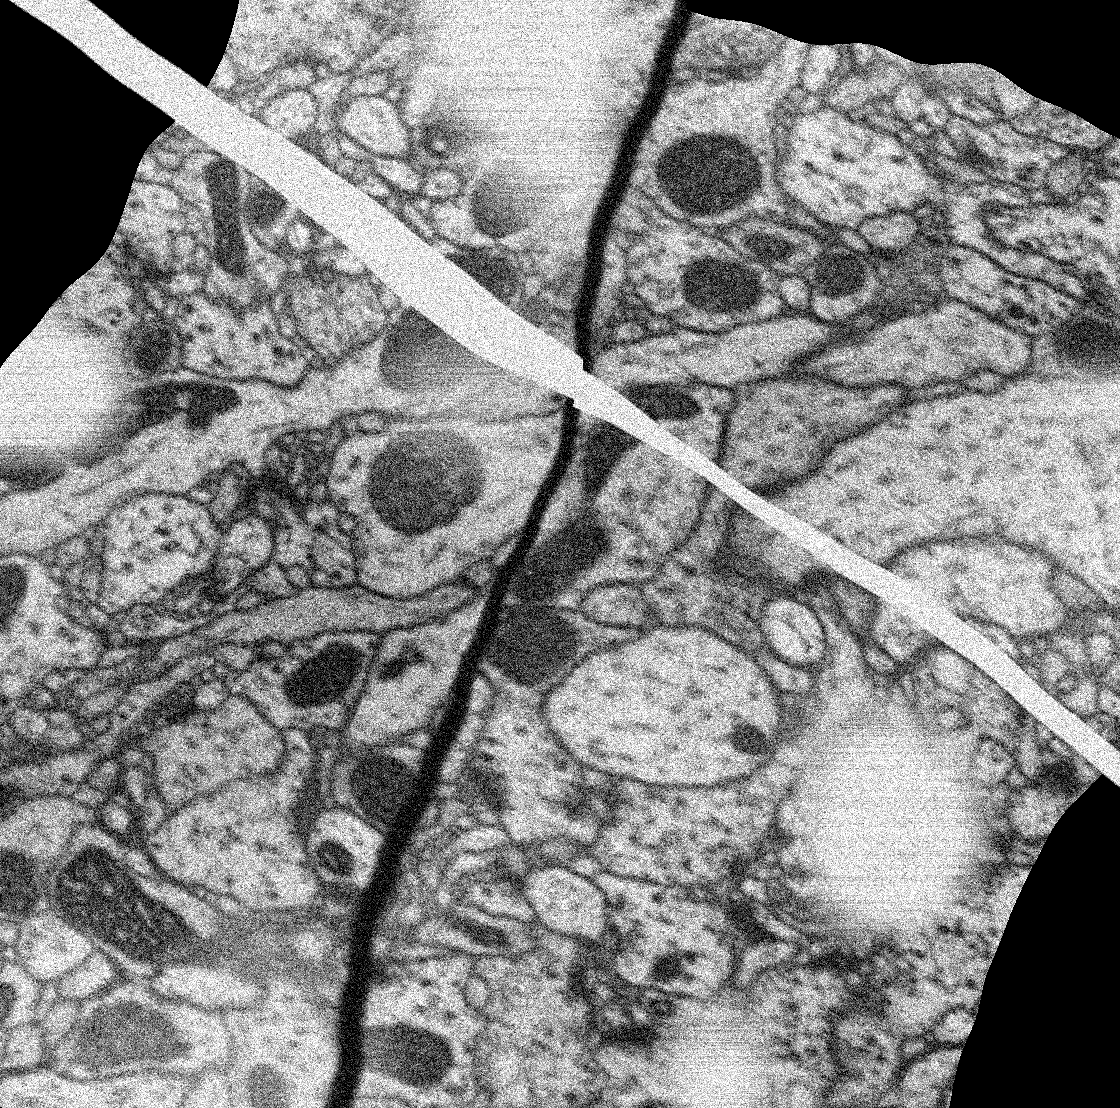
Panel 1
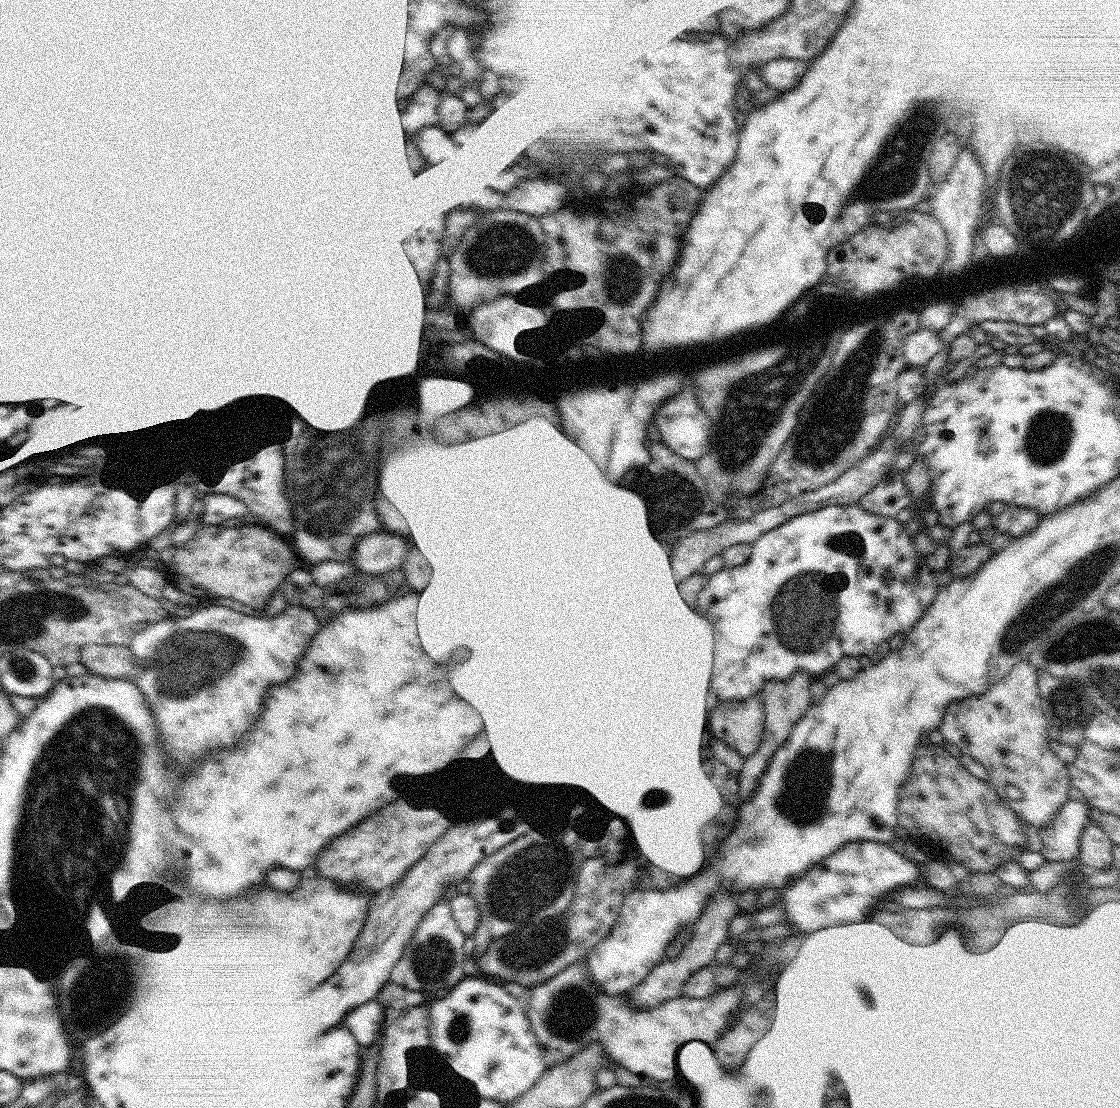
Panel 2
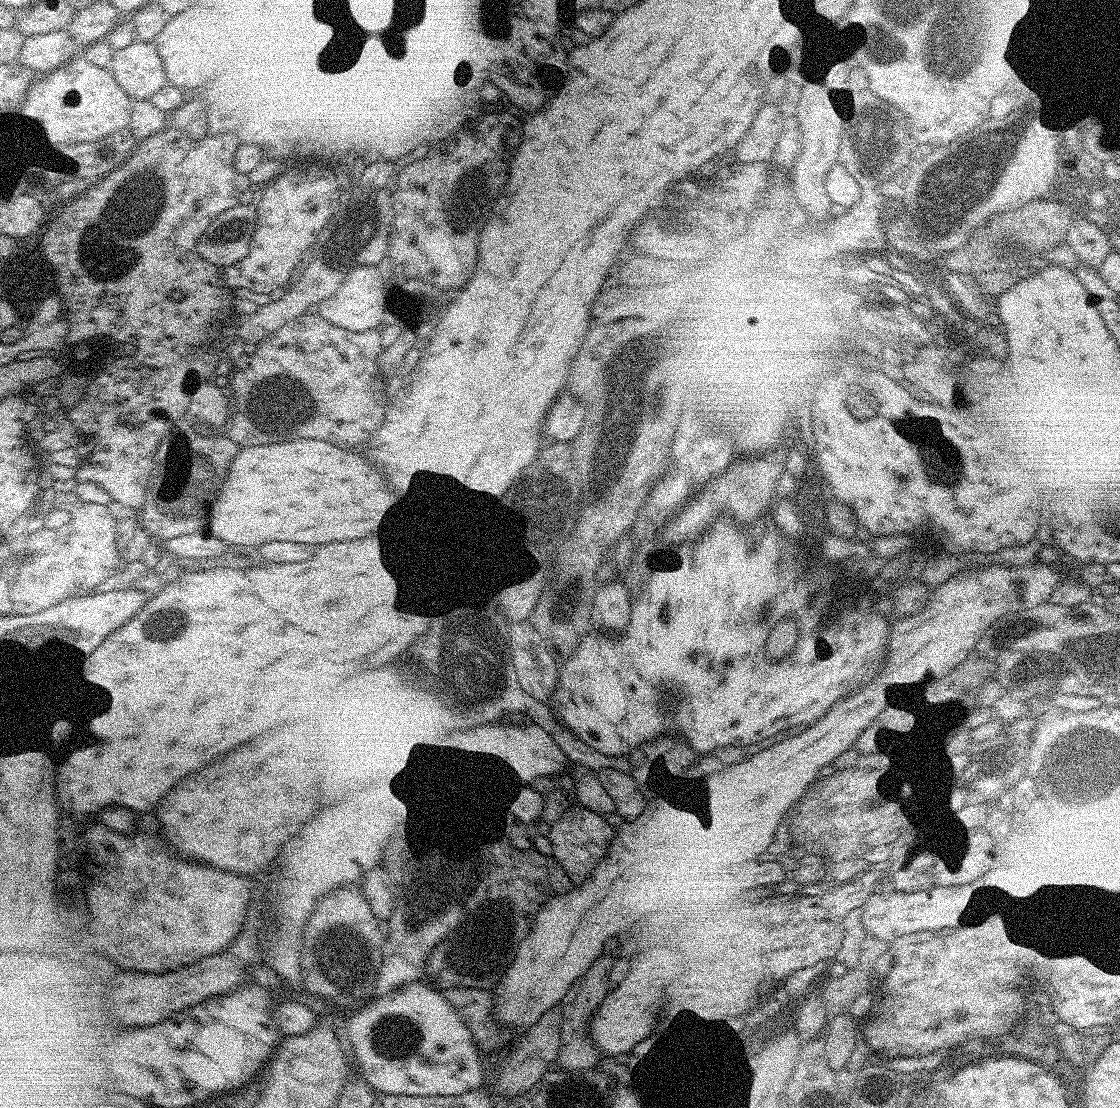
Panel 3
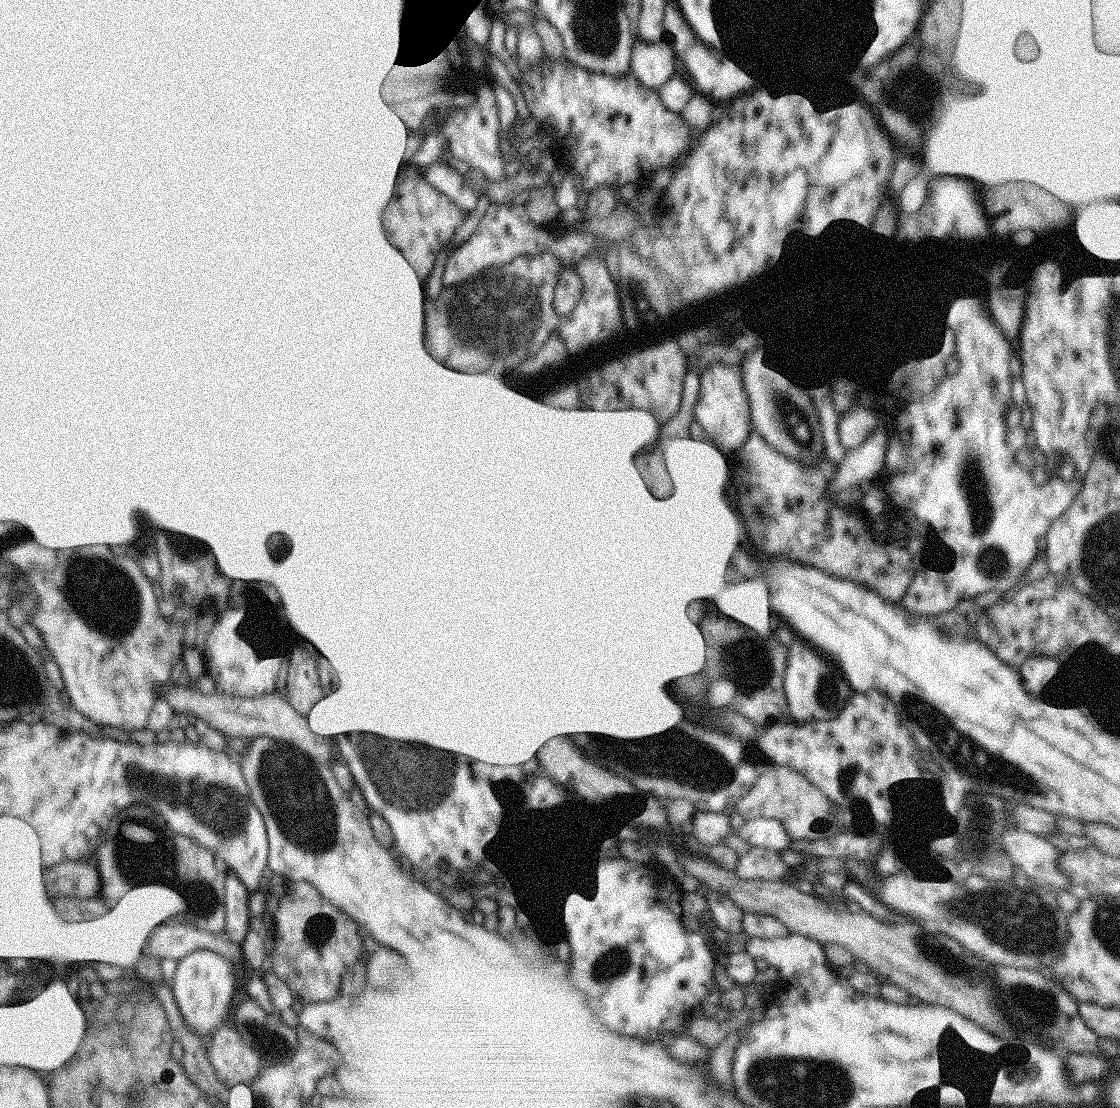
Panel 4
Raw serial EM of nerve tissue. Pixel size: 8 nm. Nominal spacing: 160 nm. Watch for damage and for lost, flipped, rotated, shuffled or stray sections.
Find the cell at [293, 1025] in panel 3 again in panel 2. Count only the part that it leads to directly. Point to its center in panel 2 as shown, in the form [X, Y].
[366, 1023]

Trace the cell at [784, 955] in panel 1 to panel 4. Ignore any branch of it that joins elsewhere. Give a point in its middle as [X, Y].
[662, 252]

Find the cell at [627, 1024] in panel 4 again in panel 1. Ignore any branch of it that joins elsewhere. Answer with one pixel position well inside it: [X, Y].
[156, 541]

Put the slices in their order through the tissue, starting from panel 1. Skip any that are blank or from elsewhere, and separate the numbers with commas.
1, 4, 2, 3

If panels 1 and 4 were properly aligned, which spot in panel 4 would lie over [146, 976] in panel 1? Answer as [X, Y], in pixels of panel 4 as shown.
[1024, 783]

